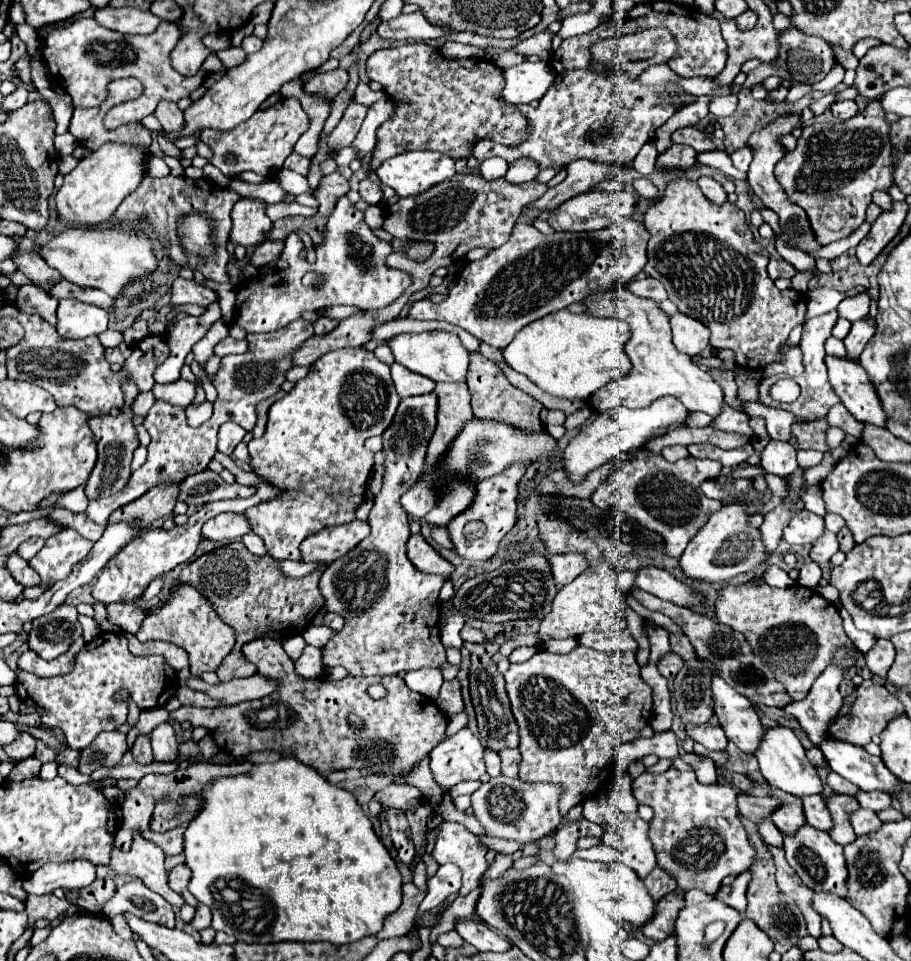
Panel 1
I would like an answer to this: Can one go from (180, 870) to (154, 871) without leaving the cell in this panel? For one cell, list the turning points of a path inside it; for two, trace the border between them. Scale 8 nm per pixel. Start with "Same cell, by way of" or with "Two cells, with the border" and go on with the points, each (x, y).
Two cells, with the border (168, 873), (168, 884), (173, 891), (176, 891), (183, 897), (186, 904)

